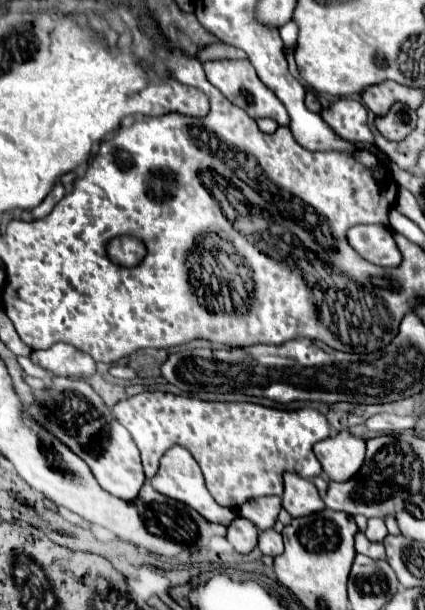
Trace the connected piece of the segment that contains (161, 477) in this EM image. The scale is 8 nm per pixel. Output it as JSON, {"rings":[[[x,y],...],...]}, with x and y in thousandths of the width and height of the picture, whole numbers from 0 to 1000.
{"rings":[[[402,733],[402,739],[393,739],[393,746],[384,746],[379,766],[374,766],[365,785],[355,785],[355,795],[374,808],[384,808],[393,815],[407,815],[412,821],[426,821],[426,825],[454,831],[464,841],[473,841],[496,857],[515,857],[515,861],[534,864],[553,851],[553,841],[544,834],[515,831],[506,825],[506,818],[496,818],[496,808],[478,795],[478,775],[468,772],[468,762],[454,756],[445,739],[431,739],[431,733]]]}

